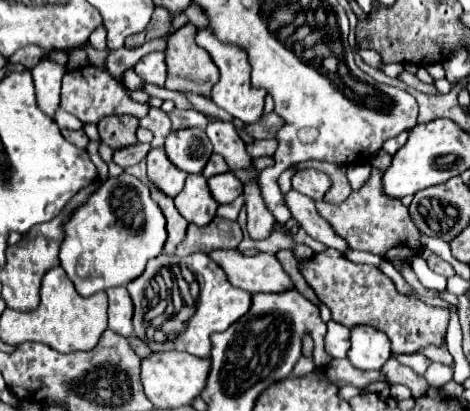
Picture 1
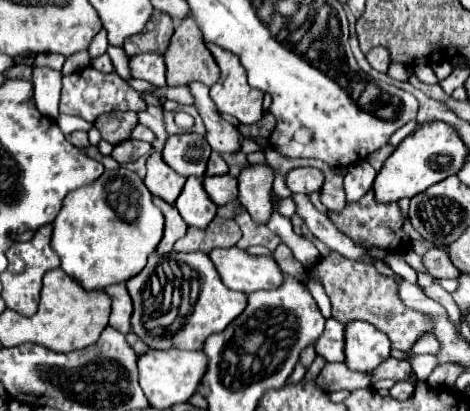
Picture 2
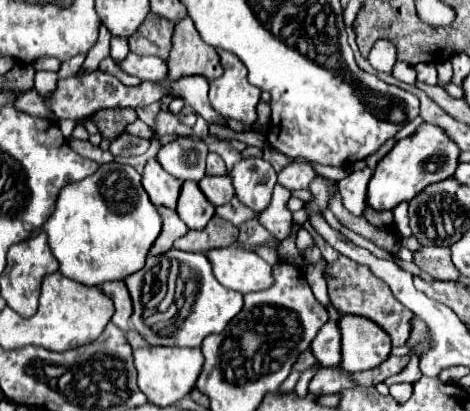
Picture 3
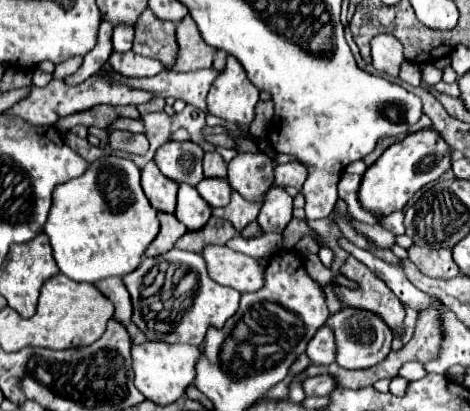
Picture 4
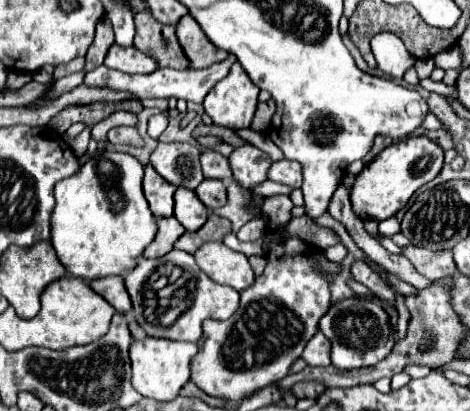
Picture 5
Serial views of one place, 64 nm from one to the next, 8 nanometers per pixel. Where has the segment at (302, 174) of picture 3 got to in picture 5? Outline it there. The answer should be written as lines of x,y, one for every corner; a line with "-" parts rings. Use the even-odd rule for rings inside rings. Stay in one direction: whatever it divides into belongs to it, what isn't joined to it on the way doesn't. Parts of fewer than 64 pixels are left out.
280,160
270,166
268,178
274,182
280,182
280,184
288,184
292,188
300,188
302,186
302,168
300,168
300,164
292,162
292,160

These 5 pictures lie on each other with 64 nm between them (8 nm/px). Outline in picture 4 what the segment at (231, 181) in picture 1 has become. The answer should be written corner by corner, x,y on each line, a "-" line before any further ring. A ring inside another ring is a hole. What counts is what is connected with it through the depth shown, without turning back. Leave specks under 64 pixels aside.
204,178
196,188
198,188
200,196
202,196
212,208
216,208
216,206
226,206
226,204
230,202
230,192
232,192
232,188
230,188
228,180

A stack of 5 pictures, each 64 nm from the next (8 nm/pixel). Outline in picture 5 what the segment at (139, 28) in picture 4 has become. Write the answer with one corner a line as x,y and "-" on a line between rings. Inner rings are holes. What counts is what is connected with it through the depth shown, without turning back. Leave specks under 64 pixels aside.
144,10
134,14
136,36
134,44
140,52
154,58
164,68
186,68
186,56
178,44
174,26
164,26
154,20
154,16

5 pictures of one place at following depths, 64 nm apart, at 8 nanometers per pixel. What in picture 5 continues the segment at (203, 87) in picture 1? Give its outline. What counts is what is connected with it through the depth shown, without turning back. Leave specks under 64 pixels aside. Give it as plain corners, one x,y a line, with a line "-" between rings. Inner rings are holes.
190,14
180,18
180,22
176,24
176,34
178,34
180,46
190,62
190,68
194,68
194,70
208,68
208,66
228,58
228,52
224,52
224,50
216,48
212,42
208,42
208,38
200,30
198,22

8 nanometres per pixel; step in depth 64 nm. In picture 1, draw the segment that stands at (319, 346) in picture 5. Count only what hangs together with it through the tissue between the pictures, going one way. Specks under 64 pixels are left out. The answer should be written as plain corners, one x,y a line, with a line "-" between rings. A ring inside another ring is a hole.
330,320
326,334
326,352
332,358
346,358
348,348
350,348
350,328

